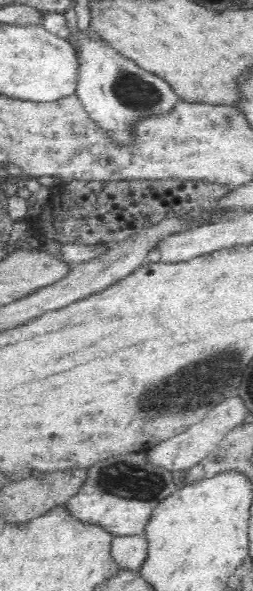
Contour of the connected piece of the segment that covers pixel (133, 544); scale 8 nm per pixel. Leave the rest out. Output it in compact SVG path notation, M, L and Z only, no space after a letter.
M146 533L131 536L114 536L111 555L120 568L139 569L147 560L149 542Z

